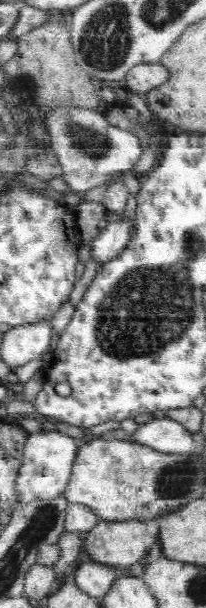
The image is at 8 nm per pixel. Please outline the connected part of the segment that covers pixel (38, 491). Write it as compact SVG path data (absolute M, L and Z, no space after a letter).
M43 429L39 433L29 434L23 447L21 465L16 479L18 504L32 500L52 501L64 493L80 446L81 442L56 429Z

